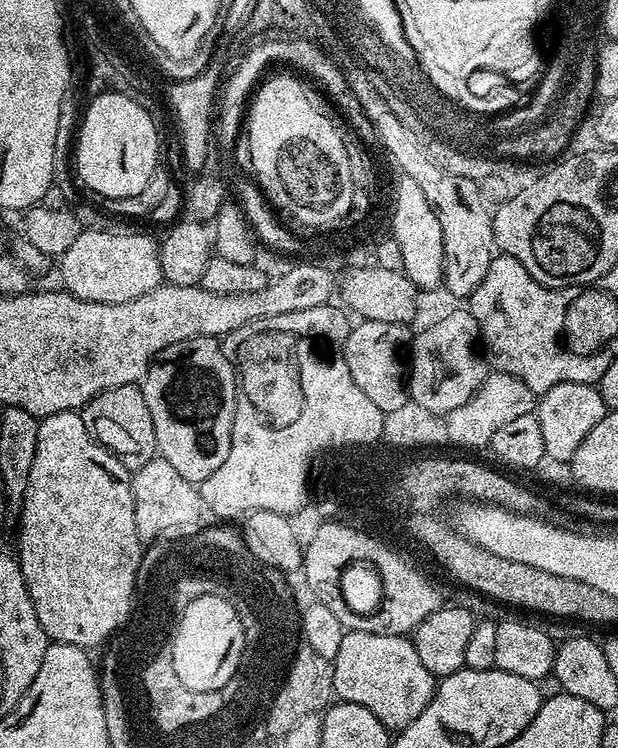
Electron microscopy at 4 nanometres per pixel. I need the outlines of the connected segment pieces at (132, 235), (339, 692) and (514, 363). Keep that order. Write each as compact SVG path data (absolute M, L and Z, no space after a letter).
M85 227L74 246L59 257L58 264L63 291L90 302L130 302L162 283L160 245L157 237L144 232L111 232L108 228Z
M345 631L342 646L331 662L334 670L335 699L345 704L366 706L366 710L370 710L370 714L374 714L378 722L382 722L382 726L389 730L410 726L410 722L414 722L414 718L418 718L418 714L426 710L430 698L436 693L437 677L432 676L426 666L422 666L422 661L418 659L418 650L414 650L408 636Z
M494 255L481 284L472 292L470 303L472 317L480 327L479 343L489 369L505 372L526 382L526 386L530 386L534 394L549 392L553 386L562 382L590 385L598 382L598 374L602 374L602 368L584 368L588 372L576 374L554 374L554 370L548 368L542 358L538 358L538 306L550 306L550 294L548 288L542 286L542 282L534 282L534 278L530 278L526 266L522 266L518 258Z

